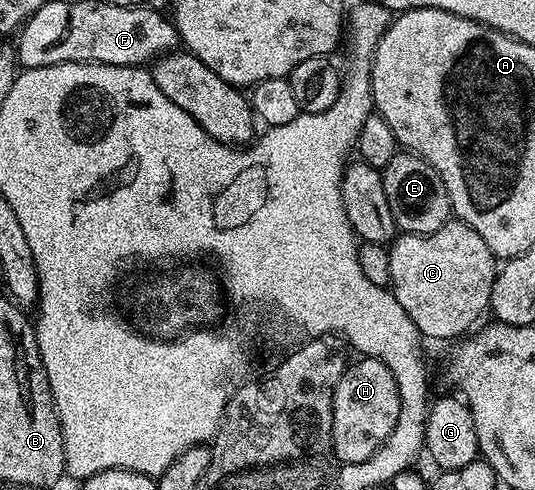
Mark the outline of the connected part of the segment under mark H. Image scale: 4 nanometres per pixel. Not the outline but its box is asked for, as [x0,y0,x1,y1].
[332,357,400,465]

